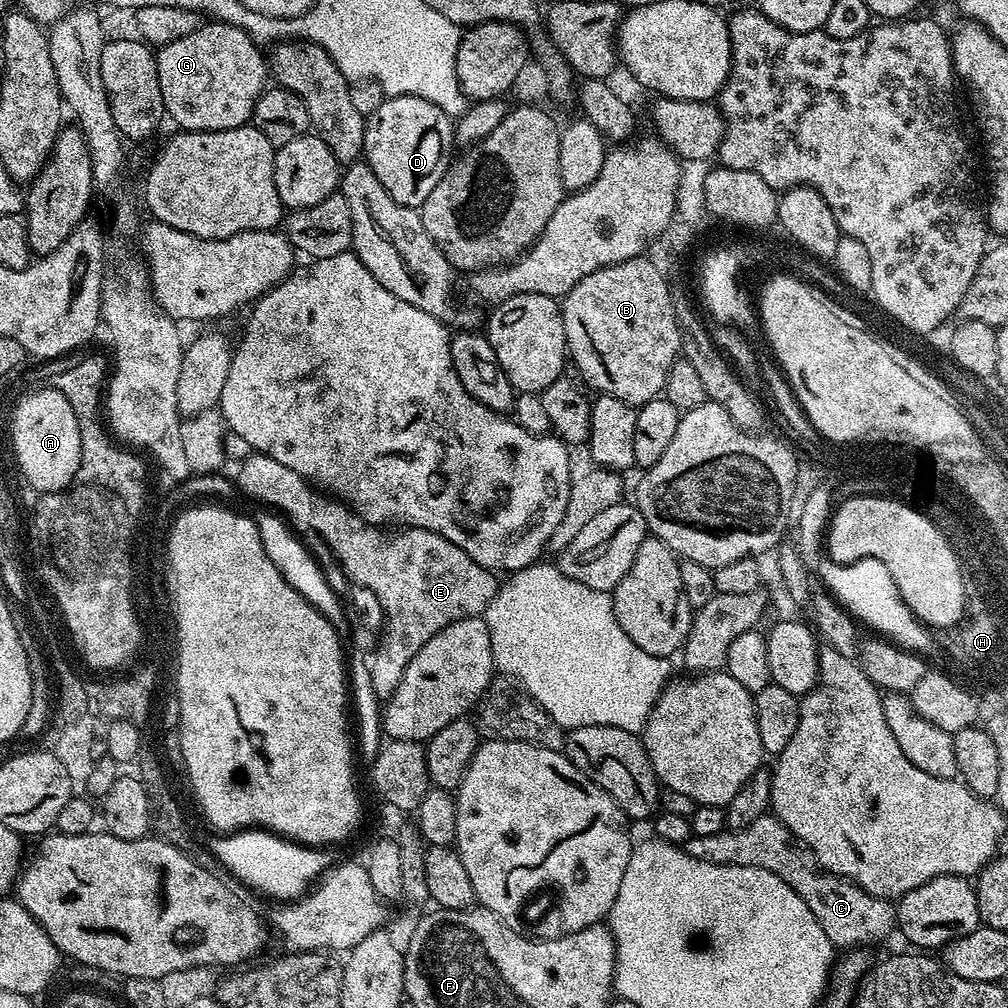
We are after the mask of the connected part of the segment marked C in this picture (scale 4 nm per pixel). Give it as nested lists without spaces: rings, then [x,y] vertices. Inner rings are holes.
[[[766,814],[762,818],[754,818],[754,822],[750,822],[750,826],[746,826],[745,828],[733,828],[720,833],[710,834],[708,837],[693,835],[686,844],[686,851],[702,862],[714,862],[715,864],[721,864],[722,866],[754,866],[755,868],[761,868],[762,870],[770,870],[770,874],[778,874],[778,878],[782,878],[782,882],[789,884],[790,887],[800,895],[802,902],[806,902],[806,906],[810,906],[810,914],[814,914],[814,918],[818,918],[818,926],[822,926],[822,930],[826,930],[826,938],[830,938],[830,942],[837,949],[856,950],[861,946],[868,946],[864,944],[876,944],[879,940],[886,939],[896,928],[896,909],[887,899],[885,899],[885,897],[871,896],[869,892],[862,890],[857,884],[853,884],[851,880],[845,880],[844,877],[836,876],[833,872],[825,872],[824,869],[820,867],[820,863],[816,861],[816,857],[813,856],[807,848],[798,843],[796,837],[792,835],[789,828],[787,828],[787,826],[785,826],[785,824],[783,824],[774,814]]]

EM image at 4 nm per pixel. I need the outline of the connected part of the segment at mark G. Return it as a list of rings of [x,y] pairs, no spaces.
[[[208,22],[190,34],[163,45],[155,53],[158,82],[162,90],[165,113],[181,129],[189,132],[217,132],[227,128],[243,128],[253,119],[253,112],[266,89],[266,56],[259,52],[257,41],[235,24]]]

